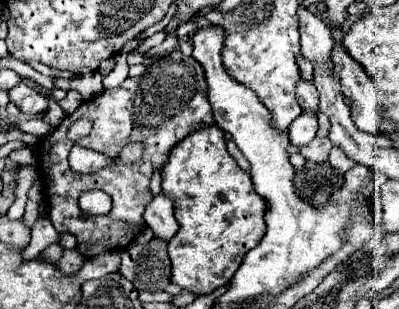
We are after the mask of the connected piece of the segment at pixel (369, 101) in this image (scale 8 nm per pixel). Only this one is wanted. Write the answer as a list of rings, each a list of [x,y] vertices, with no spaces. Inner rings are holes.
[[[341,44],[333,46],[335,72],[341,78],[343,94],[351,98],[351,116],[357,128],[377,134],[379,130],[379,92],[371,76],[357,64]]]

